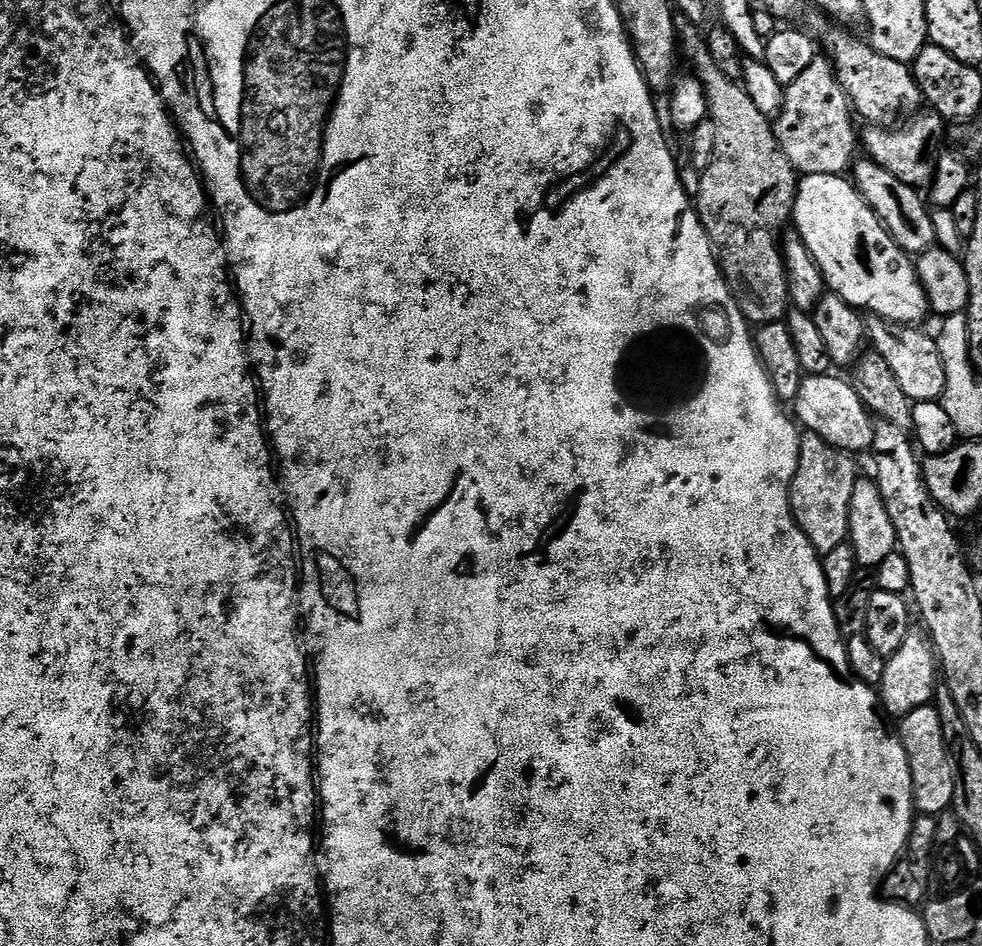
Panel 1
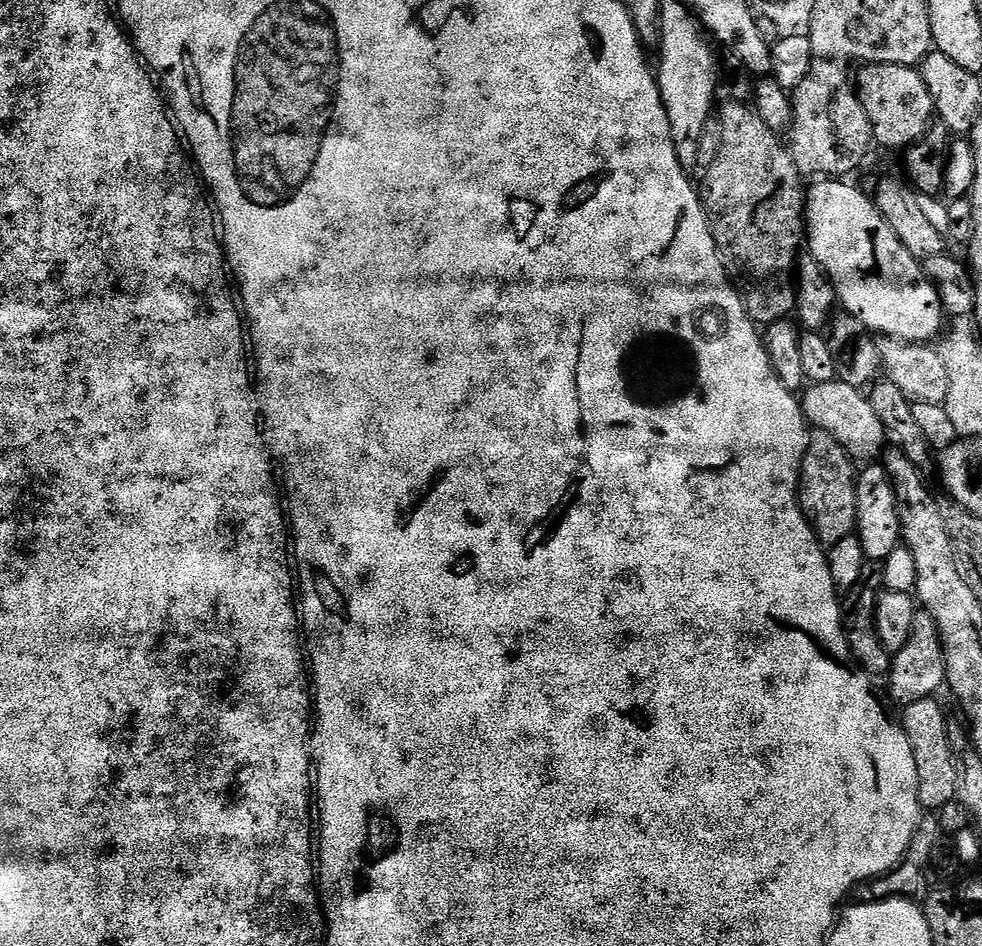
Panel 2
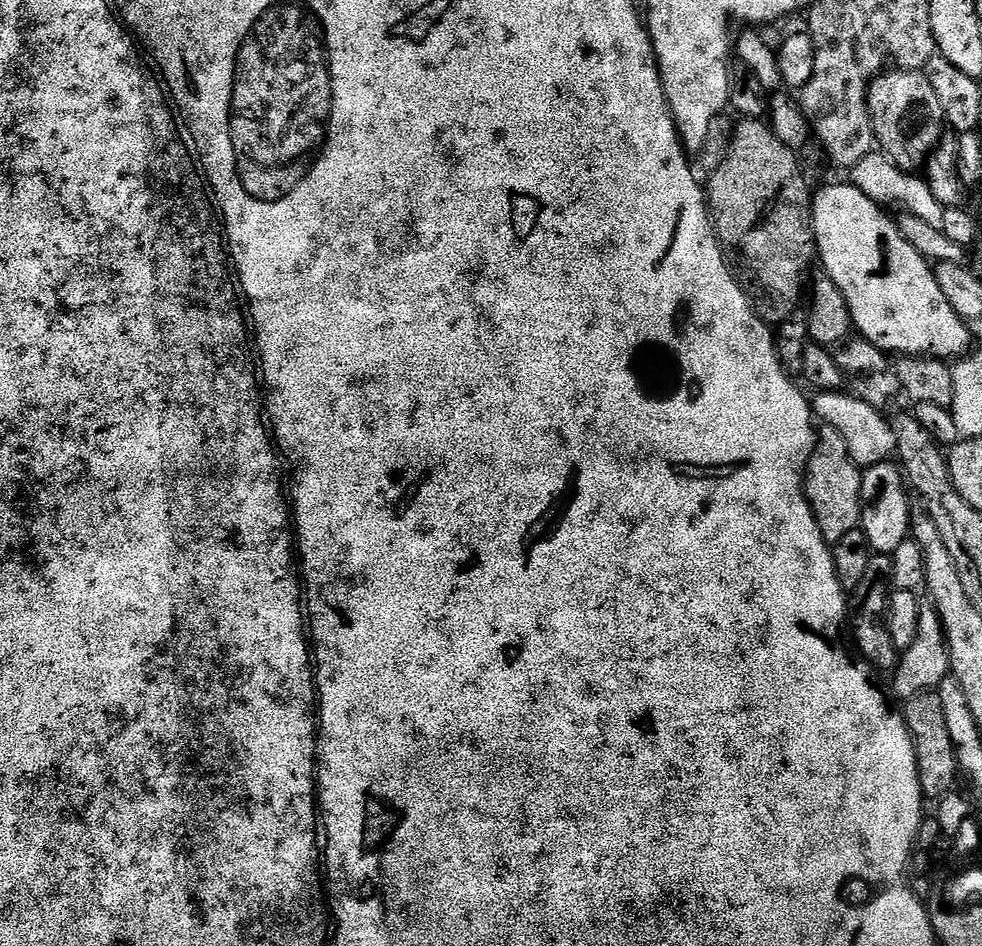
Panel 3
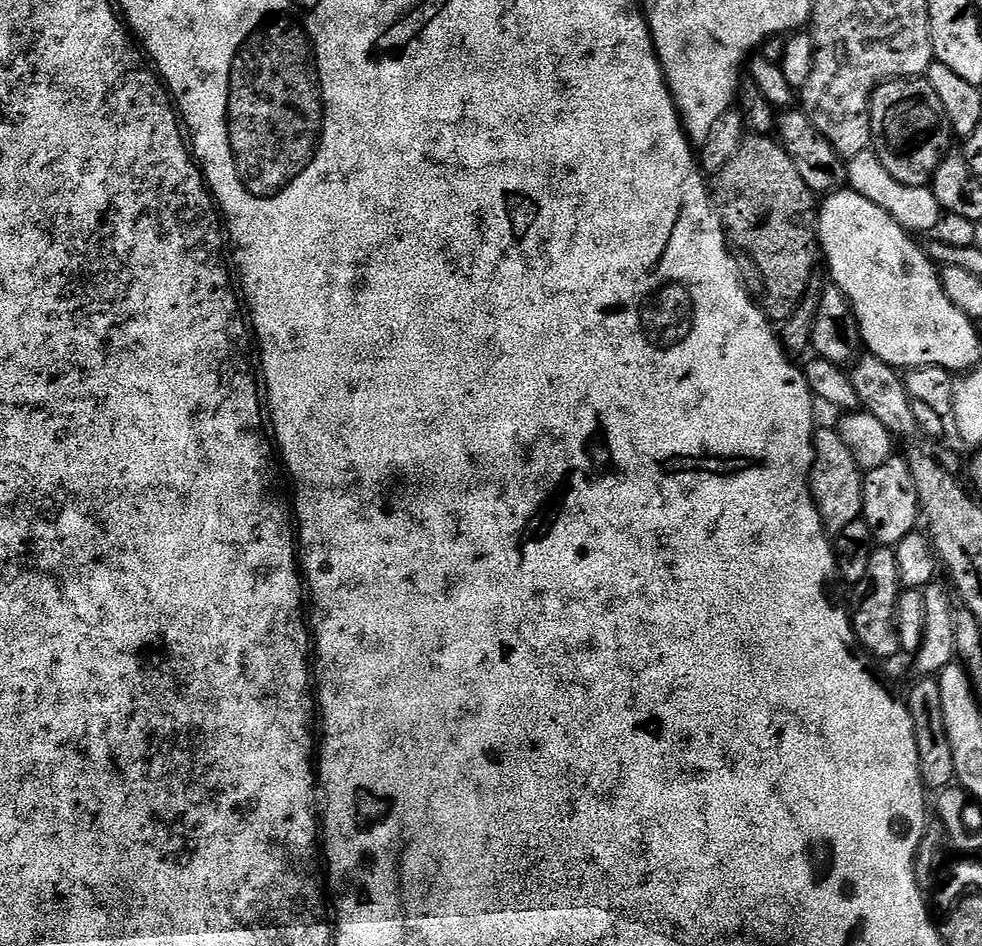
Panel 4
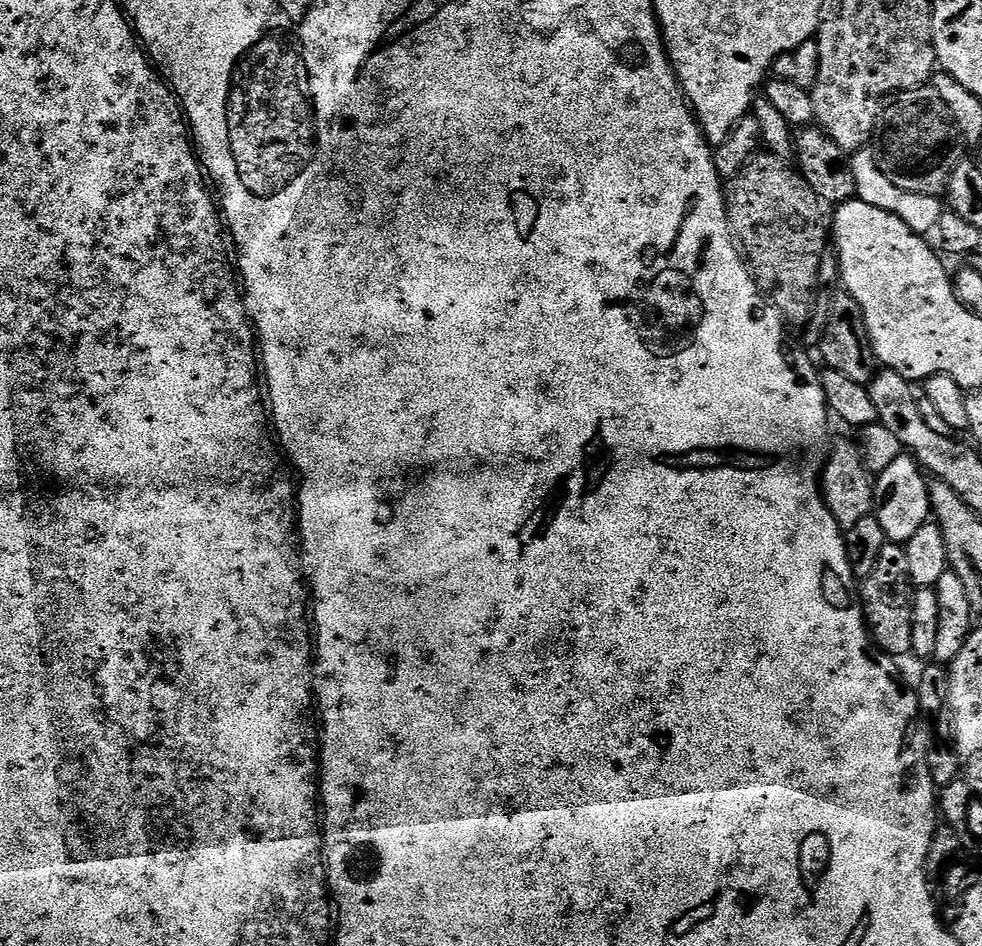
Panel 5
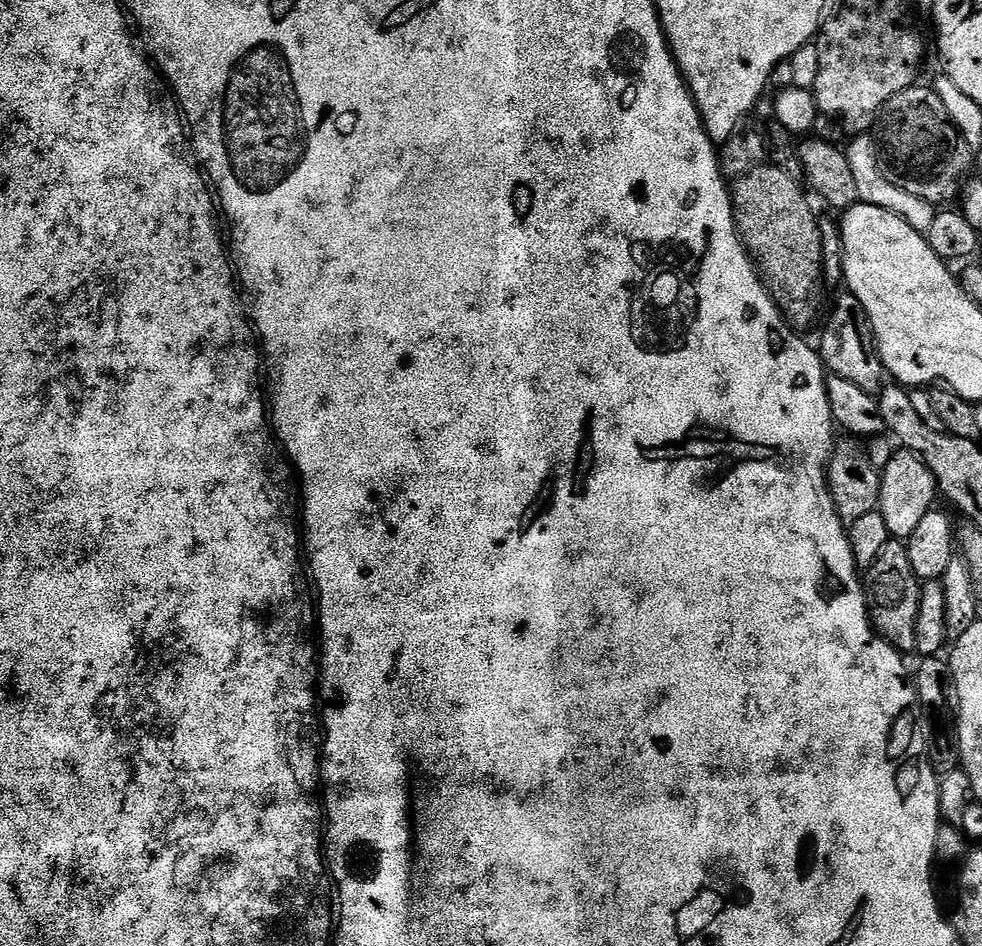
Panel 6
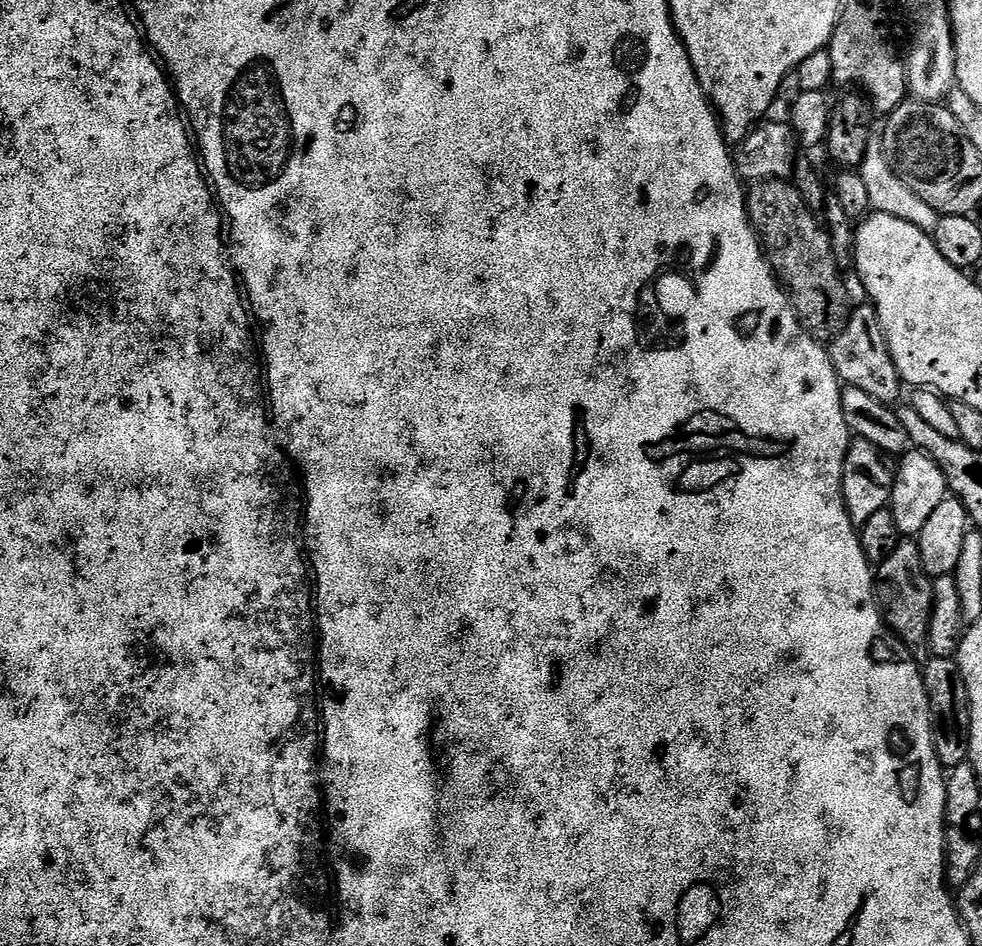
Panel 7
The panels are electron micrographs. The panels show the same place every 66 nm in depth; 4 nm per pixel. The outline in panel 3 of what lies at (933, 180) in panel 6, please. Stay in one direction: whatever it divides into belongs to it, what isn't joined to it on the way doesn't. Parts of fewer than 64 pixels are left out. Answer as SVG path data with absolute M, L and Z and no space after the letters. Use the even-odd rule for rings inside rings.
M885 70L879 73L868 85L868 113L872 119L872 132L876 136L876 148L904 172L919 173L946 134L942 106L938 103L930 82L920 70Z

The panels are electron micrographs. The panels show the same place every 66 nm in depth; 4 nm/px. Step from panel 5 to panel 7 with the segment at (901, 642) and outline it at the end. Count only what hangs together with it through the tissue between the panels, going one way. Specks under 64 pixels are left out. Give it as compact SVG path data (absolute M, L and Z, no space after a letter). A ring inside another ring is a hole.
M902 538L894 546L894 554L882 561L874 572L876 605L884 616L884 623L895 632L901 642L913 650L923 649L930 634L930 614L934 606L933 577L926 574L915 539Z

